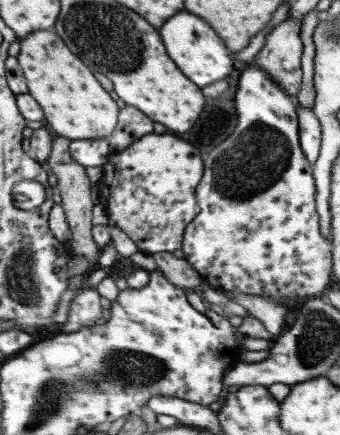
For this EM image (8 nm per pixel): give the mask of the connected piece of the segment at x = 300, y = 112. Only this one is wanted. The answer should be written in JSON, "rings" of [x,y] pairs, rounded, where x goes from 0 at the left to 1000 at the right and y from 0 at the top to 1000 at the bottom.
{"rings":[[[871,239],[868,257],[874,260],[879,336],[906,375],[918,379],[938,349],[944,292],[932,269],[912,248]]]}

